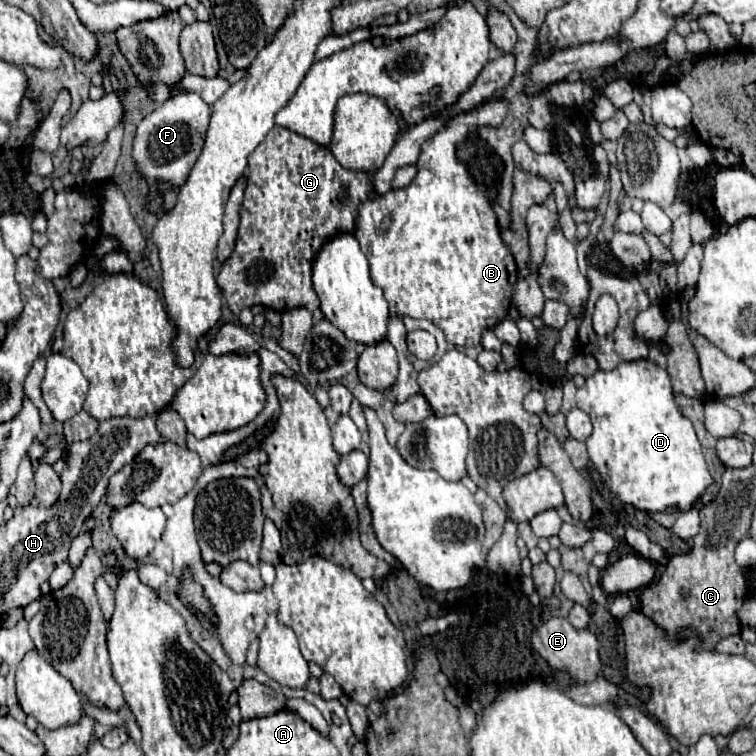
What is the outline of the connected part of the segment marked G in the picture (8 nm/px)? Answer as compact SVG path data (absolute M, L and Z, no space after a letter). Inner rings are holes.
M274 126L264 138L264 142L248 156L248 168L250 168L250 176L240 210L238 240L234 252L222 264L222 270L216 278L218 288L228 308L236 316L244 308L252 308L252 306L264 306L276 312L286 312L292 308L306 306L310 312L314 312L318 310L320 302L310 282L312 260L318 254L320 246L330 236L338 232L354 230L358 204L362 202L364 196L368 198L374 196L370 188L370 176L366 172L344 170L340 162L332 156L330 148L320 148L312 140L282 126Z

